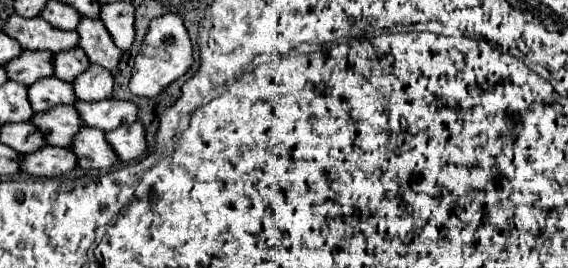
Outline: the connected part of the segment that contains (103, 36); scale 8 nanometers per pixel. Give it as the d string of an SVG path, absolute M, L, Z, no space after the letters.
M82 16L82 22L78 22L76 32L80 34L80 48L86 52L90 62L100 64L110 72L118 66L122 50L114 46L102 20Z

